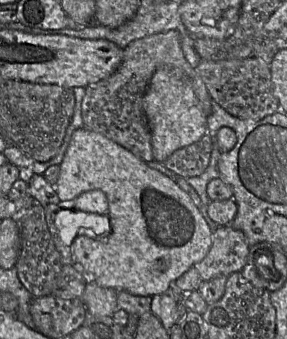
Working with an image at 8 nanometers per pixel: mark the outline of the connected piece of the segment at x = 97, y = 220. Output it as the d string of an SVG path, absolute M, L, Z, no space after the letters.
M48 204L43 208L54 243L59 240L70 247L78 235L102 237L103 233L110 233L108 215L86 213L66 207L61 209L53 204Z

